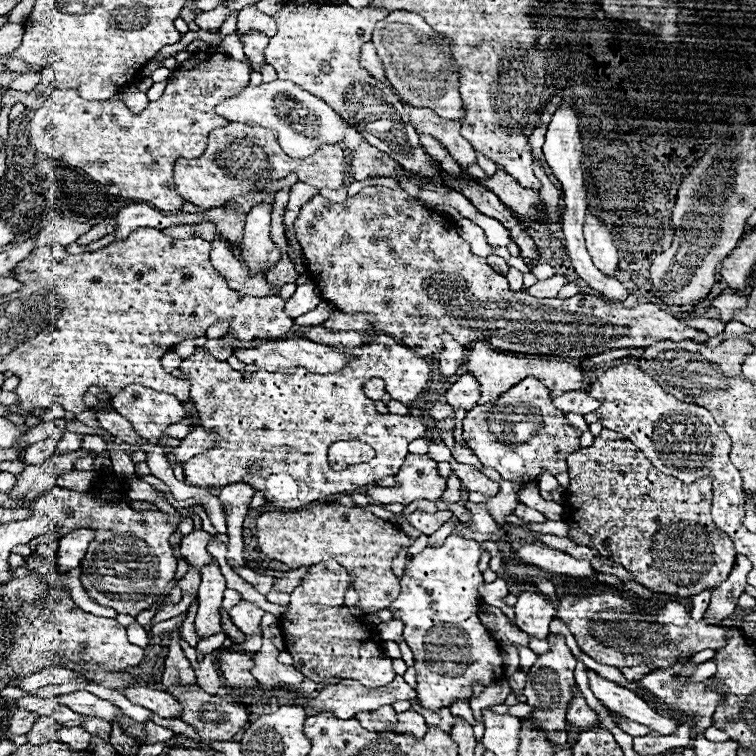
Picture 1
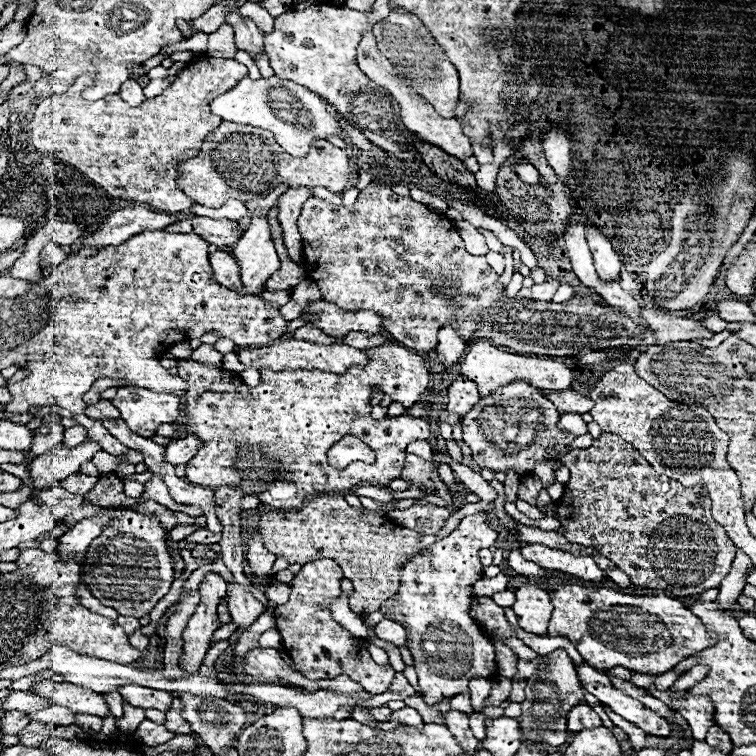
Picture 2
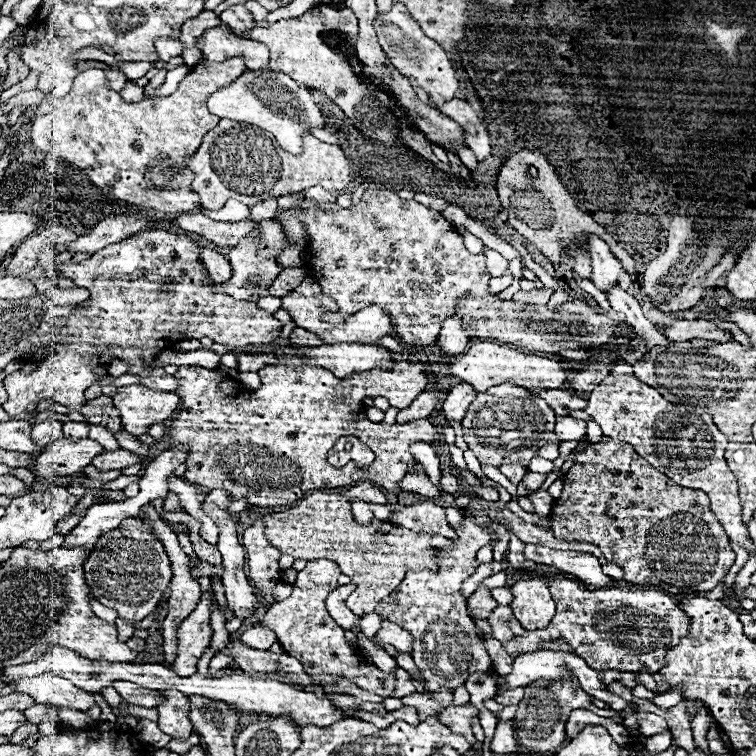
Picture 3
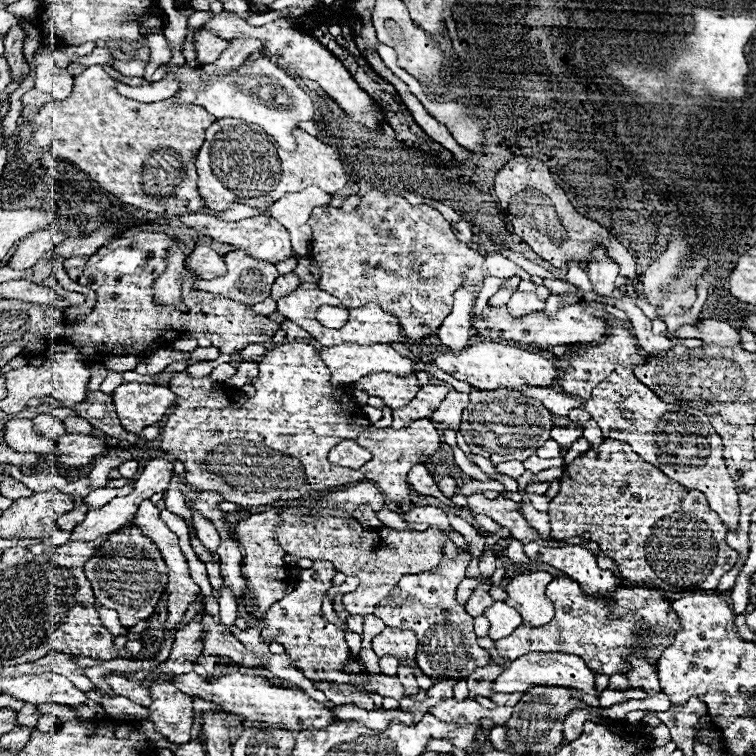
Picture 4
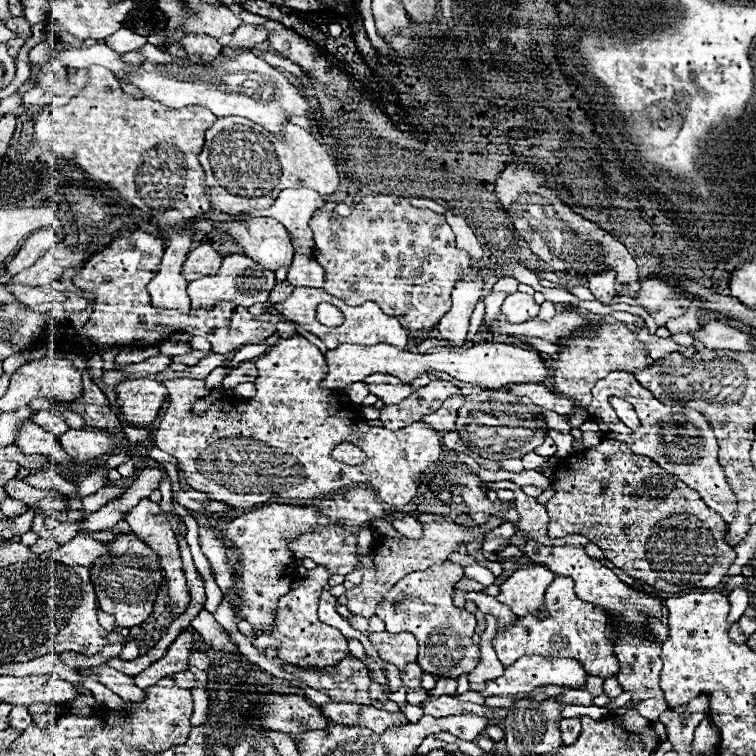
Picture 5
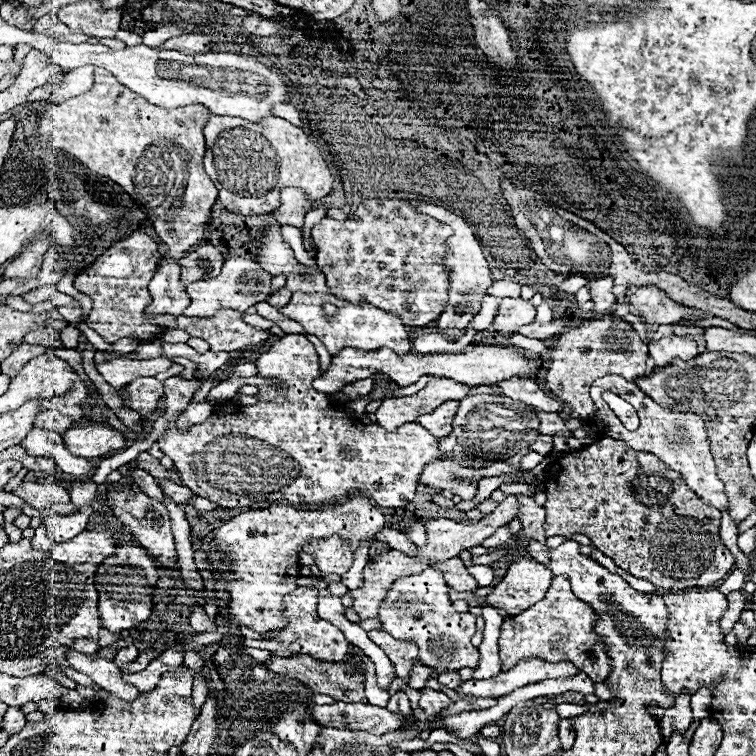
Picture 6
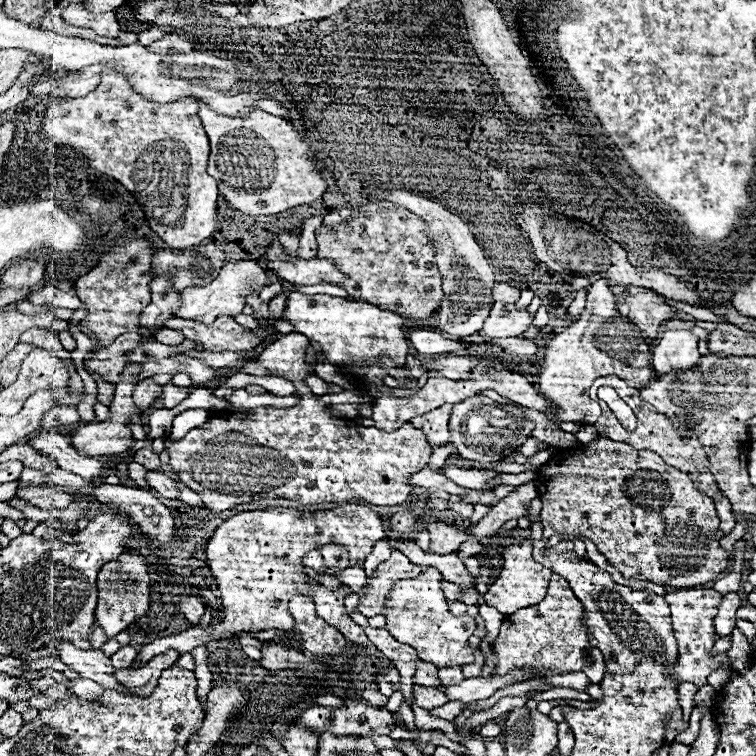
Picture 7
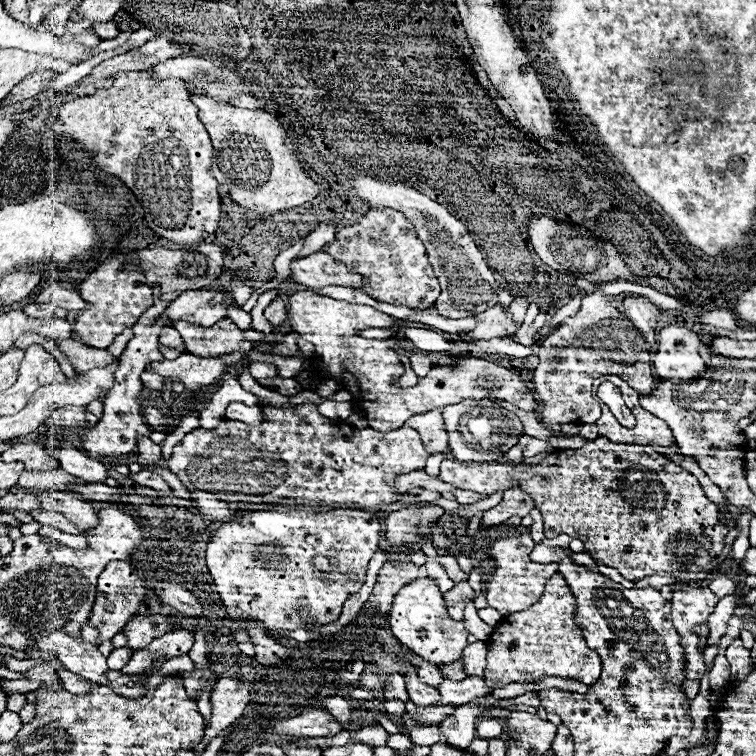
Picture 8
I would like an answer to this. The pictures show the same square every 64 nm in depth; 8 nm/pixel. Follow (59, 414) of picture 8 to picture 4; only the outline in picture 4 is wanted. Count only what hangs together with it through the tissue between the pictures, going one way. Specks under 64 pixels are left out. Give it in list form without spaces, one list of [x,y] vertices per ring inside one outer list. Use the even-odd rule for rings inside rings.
[[[40,414],[40,416],[36,416],[36,418],[34,418],[34,430],[36,430],[40,436],[46,436],[46,438],[50,438],[50,440],[56,440],[56,438],[60,438],[62,434],[66,434],[62,420],[58,420],[56,416],[50,416],[50,414]]]

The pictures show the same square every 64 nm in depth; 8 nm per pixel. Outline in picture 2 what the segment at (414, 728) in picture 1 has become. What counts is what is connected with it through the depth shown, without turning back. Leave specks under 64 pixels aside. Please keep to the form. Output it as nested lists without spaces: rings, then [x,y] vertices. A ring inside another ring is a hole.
[[[402,708],[398,712],[392,712],[392,718],[390,722],[382,722],[380,728],[382,730],[394,730],[398,726],[410,726],[410,728],[416,728],[416,730],[422,730],[424,722],[422,722],[422,716],[414,710],[414,708]]]

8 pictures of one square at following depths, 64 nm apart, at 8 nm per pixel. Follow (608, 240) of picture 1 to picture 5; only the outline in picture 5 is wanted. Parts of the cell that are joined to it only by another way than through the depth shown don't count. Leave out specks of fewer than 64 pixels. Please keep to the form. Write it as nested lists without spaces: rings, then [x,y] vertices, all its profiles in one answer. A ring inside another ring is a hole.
[[[602,270],[602,272],[596,272],[590,276],[590,290],[592,294],[608,304],[614,296],[616,296],[616,290],[614,290],[614,280],[616,280],[616,272],[614,270]]]

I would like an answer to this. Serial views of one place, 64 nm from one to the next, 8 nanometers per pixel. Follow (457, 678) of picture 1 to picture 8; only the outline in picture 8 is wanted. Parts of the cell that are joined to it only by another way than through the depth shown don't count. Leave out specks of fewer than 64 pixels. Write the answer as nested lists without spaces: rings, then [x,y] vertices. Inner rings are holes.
[[[416,578],[404,584],[394,596],[388,616],[390,632],[426,662],[450,664],[462,660],[462,652],[468,646],[468,630],[464,628],[464,620],[456,622],[450,618],[442,592],[432,578]]]

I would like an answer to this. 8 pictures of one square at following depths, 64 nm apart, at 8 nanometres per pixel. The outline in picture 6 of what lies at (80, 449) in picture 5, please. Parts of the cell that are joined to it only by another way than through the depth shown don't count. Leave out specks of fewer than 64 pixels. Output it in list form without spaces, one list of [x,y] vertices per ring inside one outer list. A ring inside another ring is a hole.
[[[90,424],[84,428],[70,428],[62,434],[66,448],[80,458],[102,458],[126,446],[120,430],[108,424]]]

